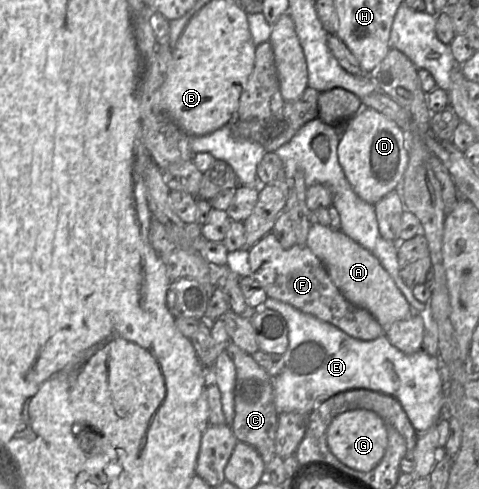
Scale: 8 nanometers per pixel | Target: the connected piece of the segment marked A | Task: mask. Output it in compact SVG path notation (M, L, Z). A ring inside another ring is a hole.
M313 221L306 245L323 263L330 279L343 296L352 304L370 312L384 329L415 313L378 259L341 230Z

